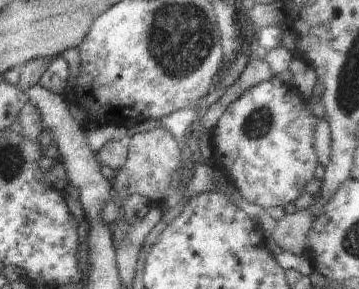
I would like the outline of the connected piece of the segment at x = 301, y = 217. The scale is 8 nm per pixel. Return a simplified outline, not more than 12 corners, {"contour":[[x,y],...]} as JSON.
{"contour":[[295,210],[277,221],[272,236],[295,256],[306,249],[315,217]]}

